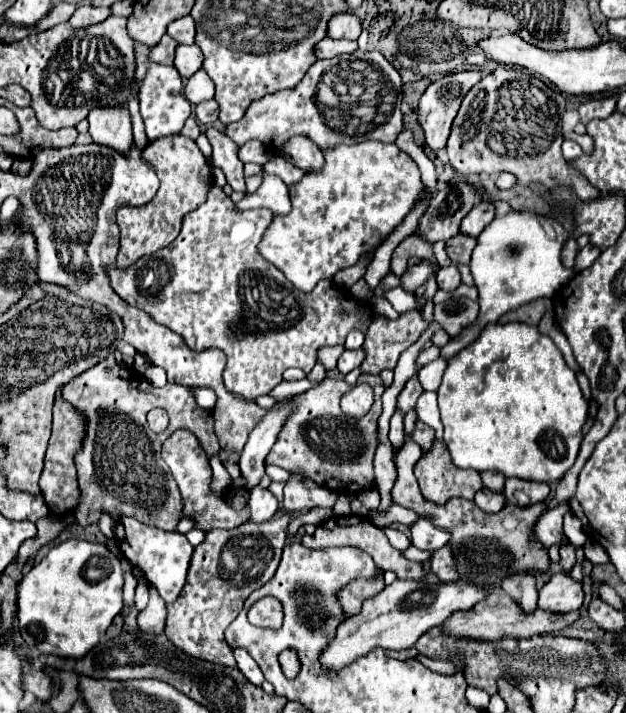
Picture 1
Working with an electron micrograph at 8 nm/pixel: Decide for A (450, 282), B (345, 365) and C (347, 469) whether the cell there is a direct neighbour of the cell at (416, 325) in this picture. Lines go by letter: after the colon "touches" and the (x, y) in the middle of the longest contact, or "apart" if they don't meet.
A: apart
B: touches (365, 356)
C: touches (370, 373)

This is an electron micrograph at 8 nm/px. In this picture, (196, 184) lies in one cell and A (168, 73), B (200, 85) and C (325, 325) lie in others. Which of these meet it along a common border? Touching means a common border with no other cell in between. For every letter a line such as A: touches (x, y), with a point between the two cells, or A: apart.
A: touches (164, 136)
B: apart
C: touches (175, 237)

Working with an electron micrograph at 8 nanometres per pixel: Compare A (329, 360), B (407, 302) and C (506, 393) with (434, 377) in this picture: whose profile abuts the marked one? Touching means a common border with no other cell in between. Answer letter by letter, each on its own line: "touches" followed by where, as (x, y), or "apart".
A: apart
B: apart
C: touches (442, 375)

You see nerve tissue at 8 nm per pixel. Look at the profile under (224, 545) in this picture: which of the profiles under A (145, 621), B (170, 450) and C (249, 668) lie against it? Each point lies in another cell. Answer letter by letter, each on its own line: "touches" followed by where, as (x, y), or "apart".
A: touches (165, 617)
B: touches (227, 528)
C: touches (234, 657)

